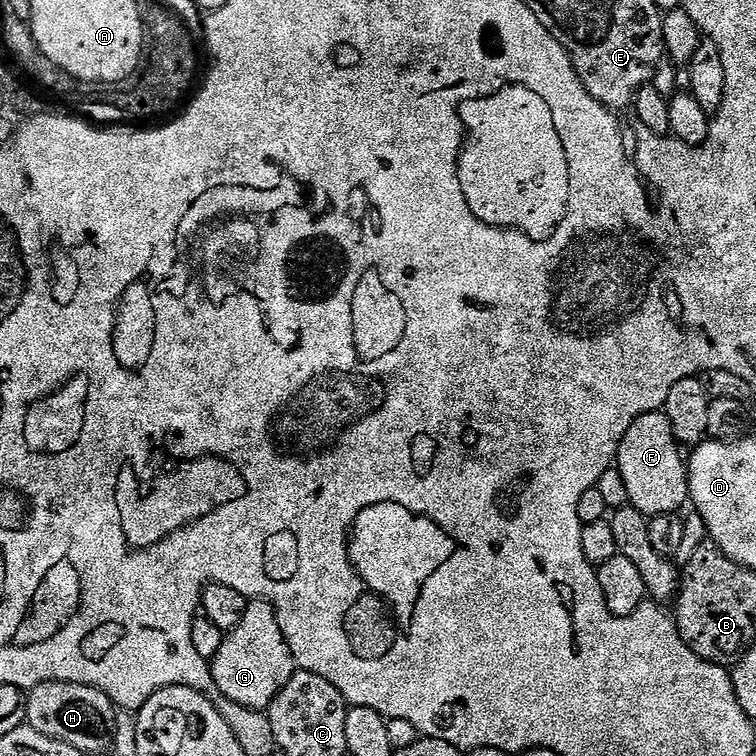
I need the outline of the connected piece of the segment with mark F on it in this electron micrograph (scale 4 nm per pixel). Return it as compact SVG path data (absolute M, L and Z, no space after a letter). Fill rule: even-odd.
M663 411L642 414L642 418L626 430L626 438L622 438L616 455L615 467L622 474L622 482L626 482L629 505L638 509L644 517L679 513L680 507L689 503L688 466L685 453L680 452L683 452L682 446L676 441L670 418Z

